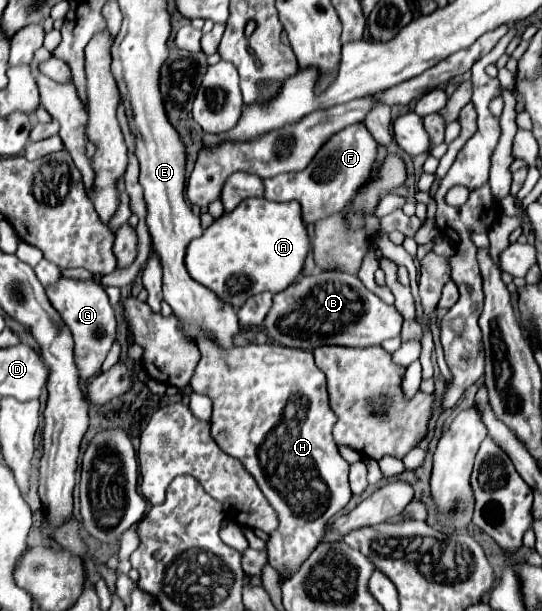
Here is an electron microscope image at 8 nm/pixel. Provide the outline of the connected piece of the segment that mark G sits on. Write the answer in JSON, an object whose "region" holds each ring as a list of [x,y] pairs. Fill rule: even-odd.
{"region":[[[61,277],[55,285],[49,285],[45,291],[47,291],[51,305],[59,311],[61,319],[67,323],[67,327],[73,333],[75,363],[79,367],[81,381],[95,377],[101,371],[101,363],[105,361],[105,357],[115,341],[115,327],[117,327],[115,311],[109,303],[105,289],[101,291],[101,285],[97,285],[93,279],[79,281],[79,279]]]}

